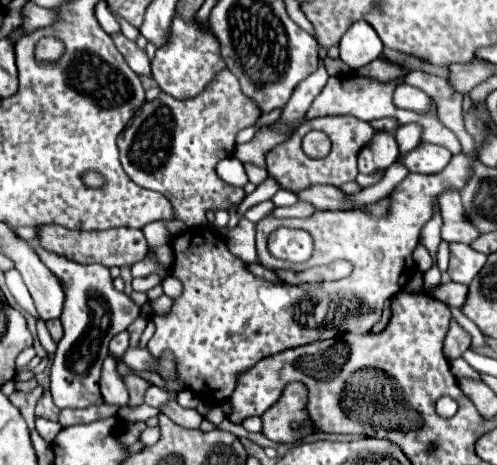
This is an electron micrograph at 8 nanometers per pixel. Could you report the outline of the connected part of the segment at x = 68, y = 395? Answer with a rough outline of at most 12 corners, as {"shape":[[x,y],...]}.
{"shape":[[34,252],[66,296],[50,392],[100,406],[108,344],[140,316],[106,266]]}

